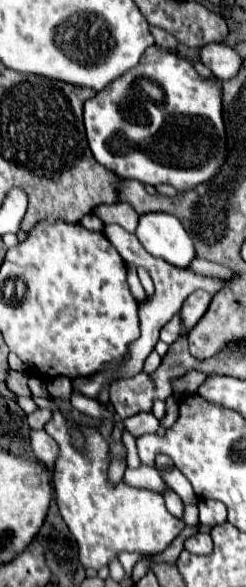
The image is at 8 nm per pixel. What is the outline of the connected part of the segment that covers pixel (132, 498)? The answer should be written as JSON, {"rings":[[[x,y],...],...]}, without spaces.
{"rings":[[[59,411],[53,413],[53,419],[45,425],[45,431],[61,447],[61,455],[53,469],[53,487],[63,521],[67,523],[71,535],[79,545],[79,561],[83,563],[83,567],[93,567],[99,571],[121,551],[155,555],[165,551],[173,543],[173,539],[185,527],[183,519],[171,515],[165,509],[165,501],[159,493],[153,493],[149,489],[135,489],[125,483],[119,483],[117,487],[107,485],[109,447],[95,429],[81,427],[85,435],[83,451],[77,451],[69,443],[65,419]]]}

